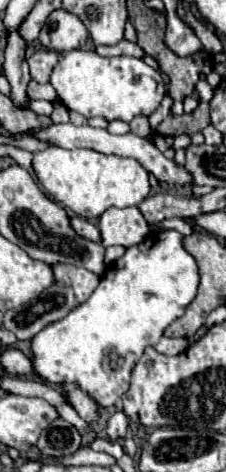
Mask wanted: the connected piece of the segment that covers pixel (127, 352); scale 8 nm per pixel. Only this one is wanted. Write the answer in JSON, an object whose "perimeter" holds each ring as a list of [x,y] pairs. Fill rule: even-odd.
{"perimeter":[[[154,231],[140,245],[126,249],[126,253],[108,267],[100,285],[90,299],[72,309],[64,319],[50,323],[32,337],[32,367],[34,373],[52,385],[70,385],[90,395],[100,409],[114,407],[130,387],[130,373],[144,355],[146,347],[154,347],[164,329],[184,315],[186,305],[196,297],[198,267],[194,257],[182,247],[178,231]]]}

